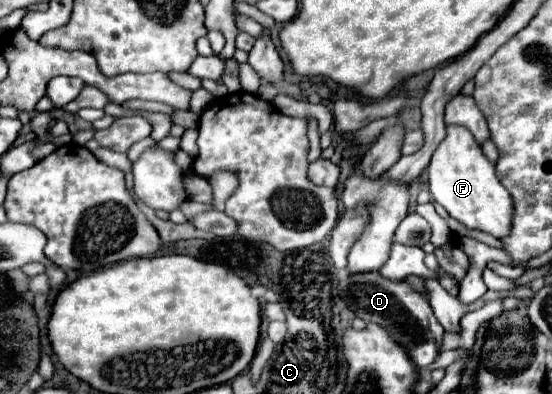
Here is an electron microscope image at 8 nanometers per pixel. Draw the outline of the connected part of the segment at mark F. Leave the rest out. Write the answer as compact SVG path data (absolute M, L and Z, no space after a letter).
M447 126L447 136L437 146L427 170L431 196L449 212L449 216L457 218L467 228L487 232L495 238L501 238L505 232L509 232L513 216L513 202L509 192L497 180L495 164L489 162L465 126Z

